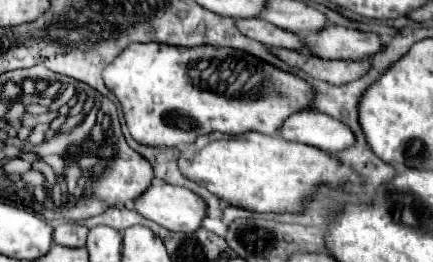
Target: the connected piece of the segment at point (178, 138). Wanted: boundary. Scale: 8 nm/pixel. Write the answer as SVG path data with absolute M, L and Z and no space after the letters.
M157 42L149 44L129 44L113 64L103 72L105 86L117 96L125 124L131 136L139 144L147 146L185 146L191 144L197 136L209 132L223 134L245 134L261 132L275 134L281 122L299 110L305 110L313 98L311 88L297 76L281 72L259 58L249 56L247 52L233 48L215 48L215 46L195 46L195 48L177 48Z

